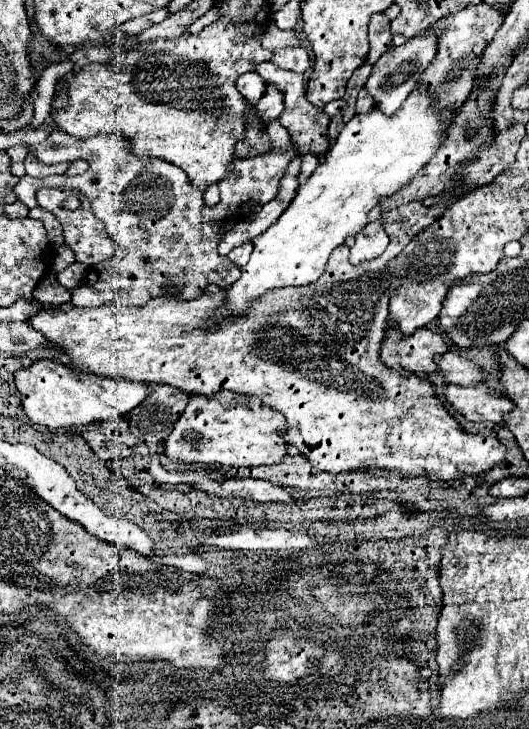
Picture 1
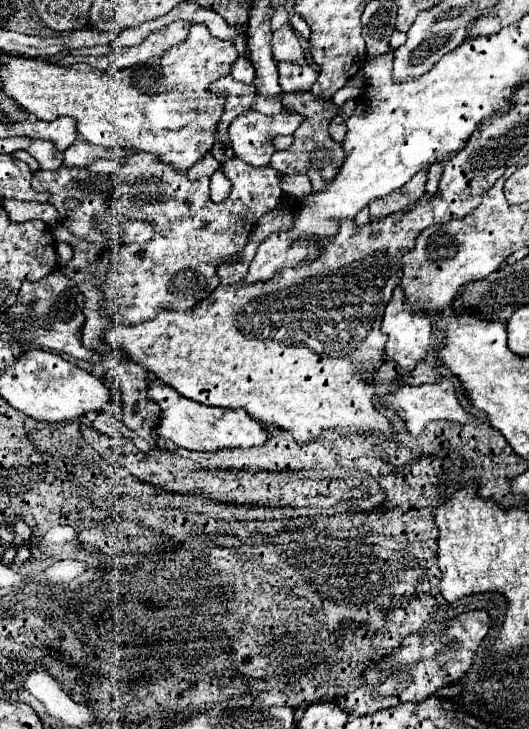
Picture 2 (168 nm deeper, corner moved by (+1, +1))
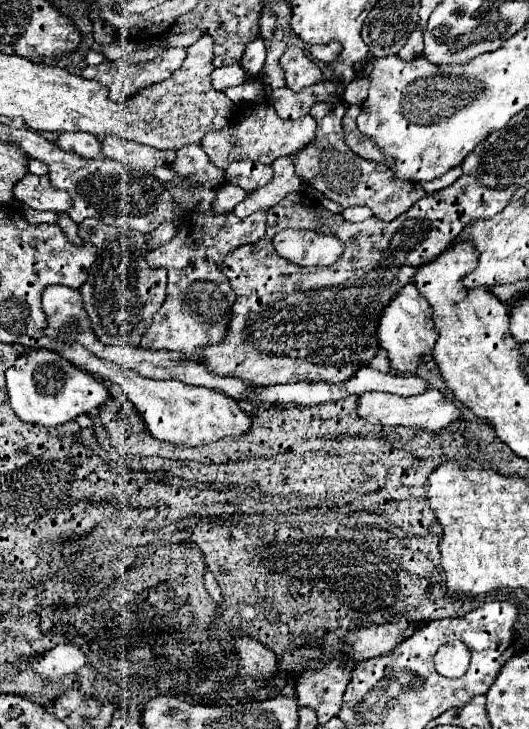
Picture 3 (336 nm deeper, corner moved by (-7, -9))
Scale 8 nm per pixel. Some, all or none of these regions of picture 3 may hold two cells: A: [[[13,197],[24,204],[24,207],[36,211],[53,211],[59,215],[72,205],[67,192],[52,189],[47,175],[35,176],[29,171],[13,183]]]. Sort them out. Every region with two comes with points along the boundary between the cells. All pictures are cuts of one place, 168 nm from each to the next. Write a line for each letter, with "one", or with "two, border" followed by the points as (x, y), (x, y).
A: one

